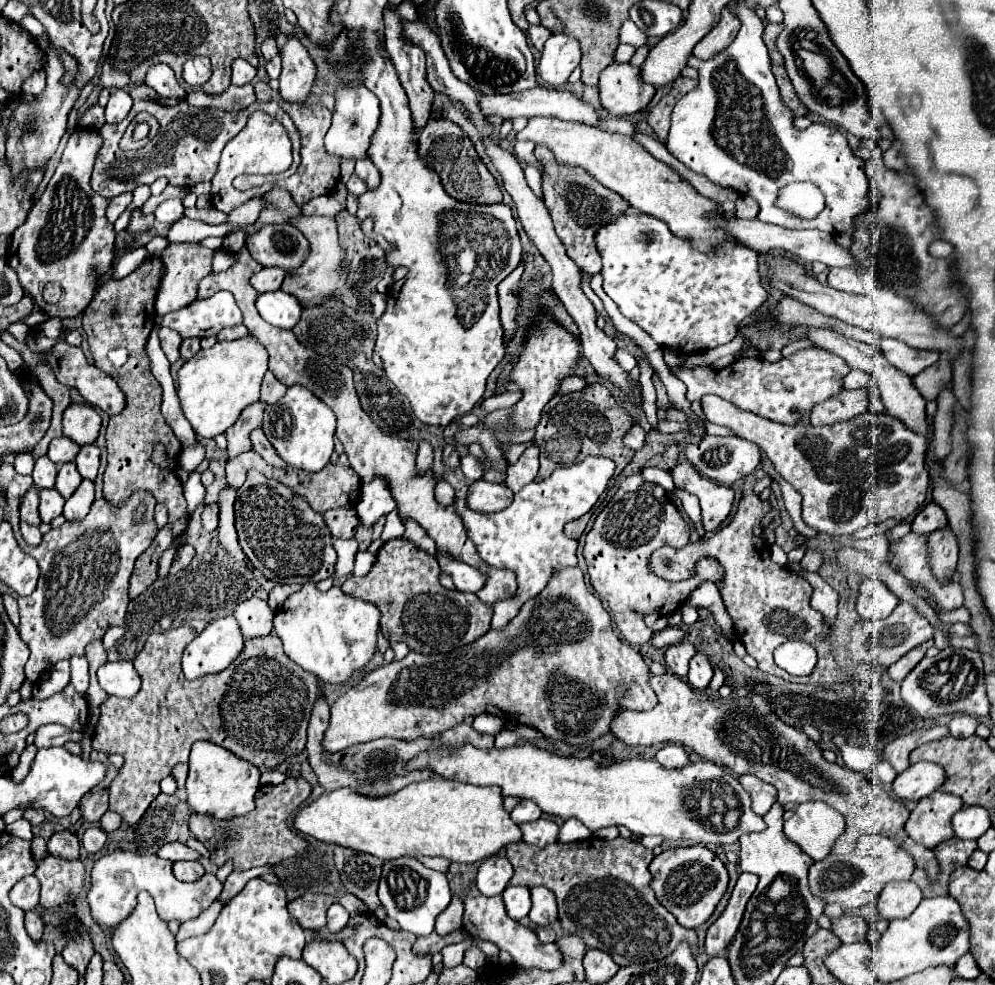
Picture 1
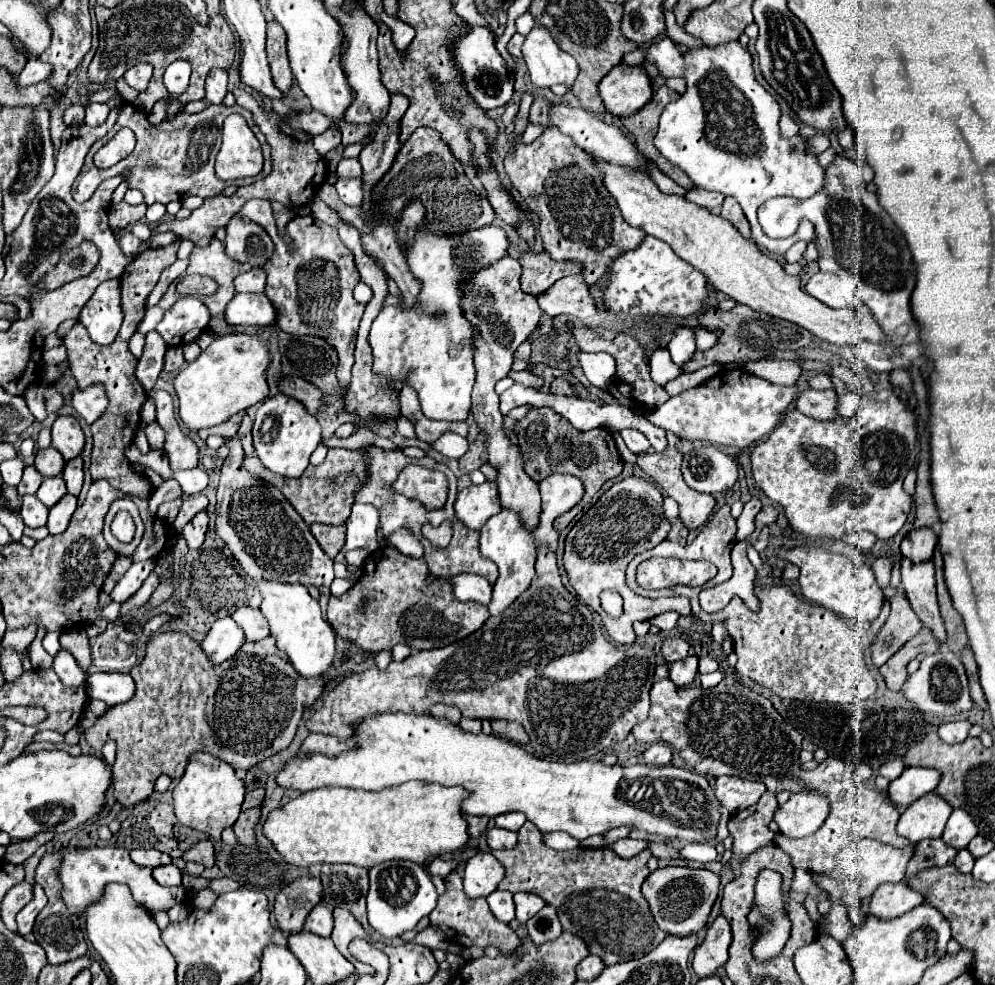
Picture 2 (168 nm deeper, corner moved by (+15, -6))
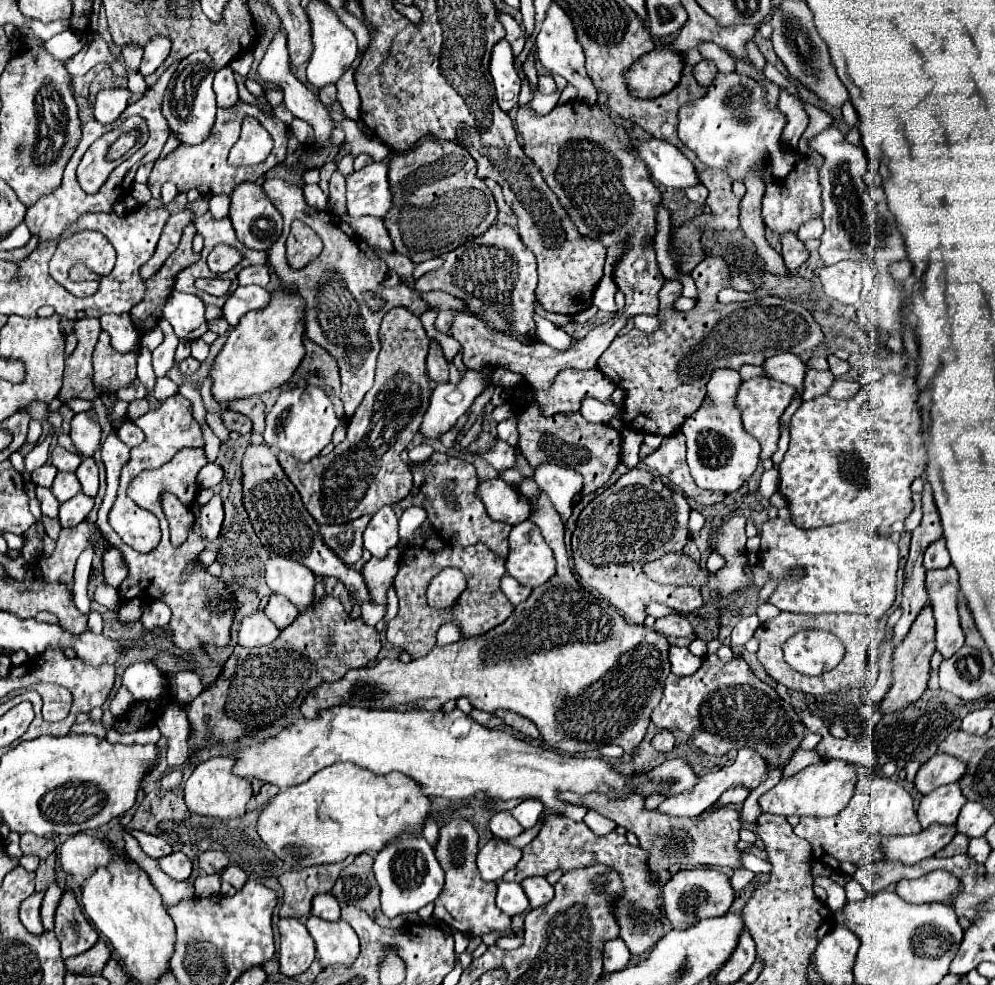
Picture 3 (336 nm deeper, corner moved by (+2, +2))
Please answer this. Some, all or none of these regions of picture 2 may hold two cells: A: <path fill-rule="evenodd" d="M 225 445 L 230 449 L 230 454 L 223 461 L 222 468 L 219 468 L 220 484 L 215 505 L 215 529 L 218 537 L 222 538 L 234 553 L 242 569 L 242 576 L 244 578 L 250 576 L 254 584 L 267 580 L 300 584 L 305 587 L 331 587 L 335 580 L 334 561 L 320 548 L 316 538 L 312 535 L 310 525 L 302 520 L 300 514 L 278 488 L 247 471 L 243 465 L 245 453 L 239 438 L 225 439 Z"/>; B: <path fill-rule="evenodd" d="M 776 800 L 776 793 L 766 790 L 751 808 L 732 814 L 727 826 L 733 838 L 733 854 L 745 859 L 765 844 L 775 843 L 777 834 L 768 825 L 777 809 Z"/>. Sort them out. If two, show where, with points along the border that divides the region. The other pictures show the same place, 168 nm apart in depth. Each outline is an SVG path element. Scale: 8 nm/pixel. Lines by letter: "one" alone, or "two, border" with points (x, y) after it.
A: one
B: one

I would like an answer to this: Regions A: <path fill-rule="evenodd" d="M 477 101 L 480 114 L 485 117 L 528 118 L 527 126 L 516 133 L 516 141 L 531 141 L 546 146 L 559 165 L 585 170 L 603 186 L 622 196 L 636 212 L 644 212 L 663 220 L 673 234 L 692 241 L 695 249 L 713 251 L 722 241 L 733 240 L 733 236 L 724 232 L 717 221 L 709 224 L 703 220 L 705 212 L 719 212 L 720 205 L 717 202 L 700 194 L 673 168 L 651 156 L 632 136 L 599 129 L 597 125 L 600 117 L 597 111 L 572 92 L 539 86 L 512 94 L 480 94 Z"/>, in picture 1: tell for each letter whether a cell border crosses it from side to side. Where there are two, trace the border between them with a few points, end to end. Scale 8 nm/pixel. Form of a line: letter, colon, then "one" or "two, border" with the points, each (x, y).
A: two, border (528, 118), (534, 115), (553, 115), (563, 119), (583, 121), (596, 126)

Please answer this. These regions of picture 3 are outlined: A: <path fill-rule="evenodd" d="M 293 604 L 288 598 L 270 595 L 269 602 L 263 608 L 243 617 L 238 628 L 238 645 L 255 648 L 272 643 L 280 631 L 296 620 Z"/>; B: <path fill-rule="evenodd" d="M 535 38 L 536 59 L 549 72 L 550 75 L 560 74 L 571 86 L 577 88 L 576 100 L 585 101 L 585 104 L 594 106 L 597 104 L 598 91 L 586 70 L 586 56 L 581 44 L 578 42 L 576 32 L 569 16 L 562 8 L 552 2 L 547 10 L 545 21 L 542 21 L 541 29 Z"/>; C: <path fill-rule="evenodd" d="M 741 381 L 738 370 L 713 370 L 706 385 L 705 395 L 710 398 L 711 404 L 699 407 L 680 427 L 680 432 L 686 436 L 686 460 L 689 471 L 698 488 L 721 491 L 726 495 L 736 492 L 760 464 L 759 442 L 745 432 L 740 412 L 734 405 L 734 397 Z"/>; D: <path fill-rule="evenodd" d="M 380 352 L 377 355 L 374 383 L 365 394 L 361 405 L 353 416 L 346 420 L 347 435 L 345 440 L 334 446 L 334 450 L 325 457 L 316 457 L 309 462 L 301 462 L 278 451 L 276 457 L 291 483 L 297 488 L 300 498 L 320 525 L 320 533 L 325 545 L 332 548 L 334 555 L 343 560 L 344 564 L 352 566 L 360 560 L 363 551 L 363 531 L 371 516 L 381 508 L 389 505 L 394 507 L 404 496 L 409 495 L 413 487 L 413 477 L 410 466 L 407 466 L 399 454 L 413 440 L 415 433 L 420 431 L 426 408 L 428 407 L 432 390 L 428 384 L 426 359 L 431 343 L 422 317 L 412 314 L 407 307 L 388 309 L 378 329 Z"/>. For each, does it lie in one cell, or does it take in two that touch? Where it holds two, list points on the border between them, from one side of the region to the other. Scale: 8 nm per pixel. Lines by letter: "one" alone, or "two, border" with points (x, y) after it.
A: two, border (263, 612), (272, 622), (279, 631)
B: one
C: one
D: two, border (370, 516), (361, 515), (348, 522), (322, 523), (320, 525)

